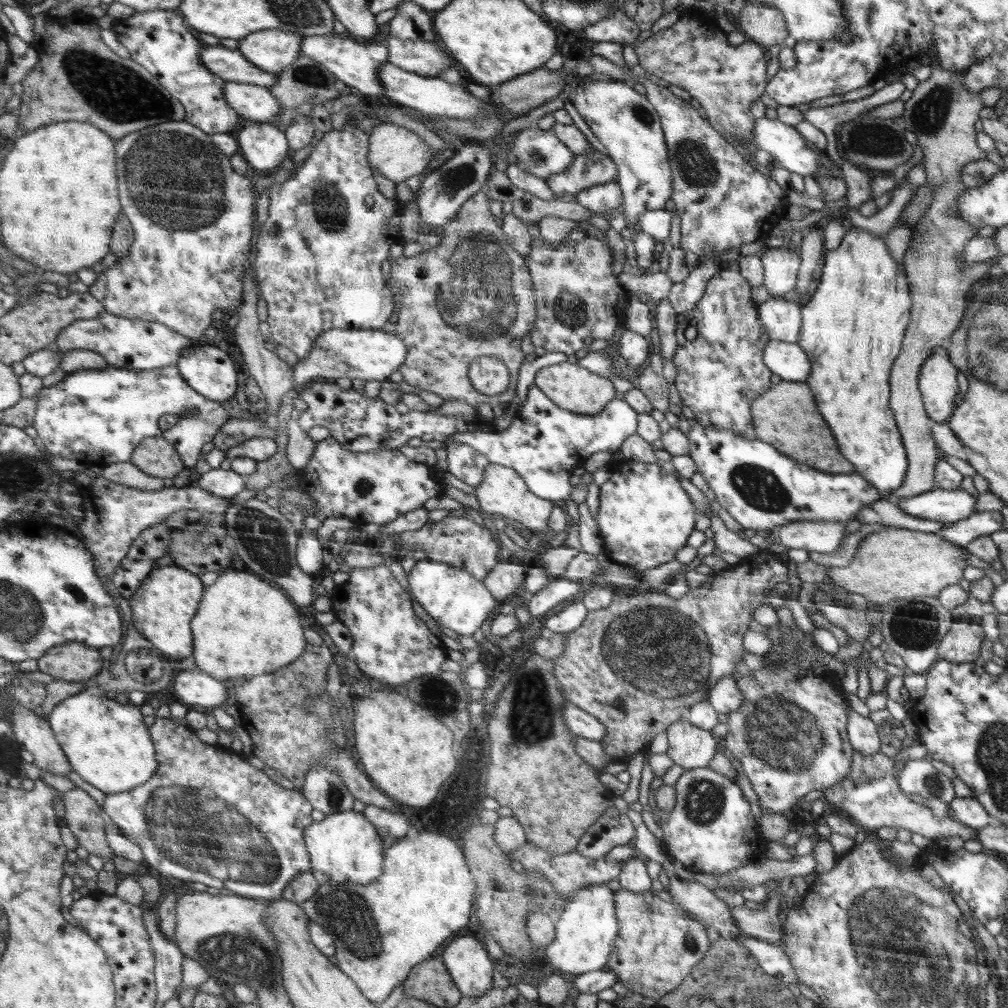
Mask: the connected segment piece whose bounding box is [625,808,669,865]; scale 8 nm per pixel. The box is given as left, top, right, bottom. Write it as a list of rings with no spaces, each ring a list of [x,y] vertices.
[[[630,808],[625,814],[630,818],[630,822],[634,824],[636,832],[634,848],[649,860],[654,860],[654,862],[661,865],[665,864],[669,858],[666,848],[658,842],[656,836],[650,833],[644,825],[642,812]]]

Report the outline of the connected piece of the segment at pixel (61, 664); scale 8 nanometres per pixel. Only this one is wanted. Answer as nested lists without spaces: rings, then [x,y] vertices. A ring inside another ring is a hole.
[[[68,643],[55,648],[39,661],[39,670],[55,679],[87,682],[104,670],[100,649],[84,643]]]

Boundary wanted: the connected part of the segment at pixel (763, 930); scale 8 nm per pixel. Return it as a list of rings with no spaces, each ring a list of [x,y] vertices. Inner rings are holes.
[[[771,894],[762,905],[762,910],[750,910],[744,905],[734,906],[731,908],[732,915],[736,917],[742,934],[779,944],[783,938],[782,922],[778,917],[779,896]]]

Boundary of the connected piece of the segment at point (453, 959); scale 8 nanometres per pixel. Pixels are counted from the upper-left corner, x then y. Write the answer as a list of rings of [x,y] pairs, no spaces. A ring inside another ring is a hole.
[[[470,933],[454,937],[442,950],[440,958],[447,965],[447,971],[451,973],[452,980],[455,981],[463,996],[480,998],[486,994],[486,990],[495,987],[494,978],[492,978],[494,964],[490,960],[490,956],[486,954],[486,950],[482,948],[482,944],[476,942],[474,938],[470,938]]]

